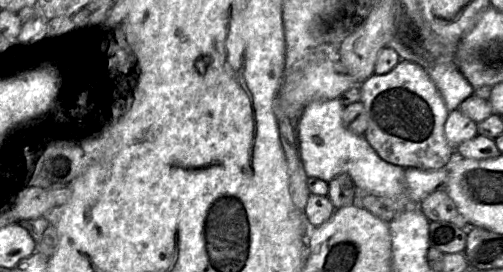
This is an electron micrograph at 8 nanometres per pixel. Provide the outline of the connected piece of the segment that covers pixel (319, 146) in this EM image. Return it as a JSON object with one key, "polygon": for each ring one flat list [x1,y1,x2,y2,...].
{"polygon":[[338,99,316,100,304,109,297,123,300,156,307,177,316,177,329,183,336,176,348,174,358,193,396,201,411,201,407,196,405,168,382,160,367,142,364,135,351,133,343,124,344,106]]}

